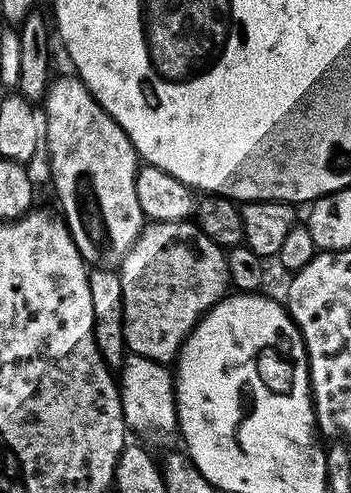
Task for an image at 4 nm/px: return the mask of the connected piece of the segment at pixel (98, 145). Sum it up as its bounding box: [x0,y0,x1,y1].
[44,75,144,266]

